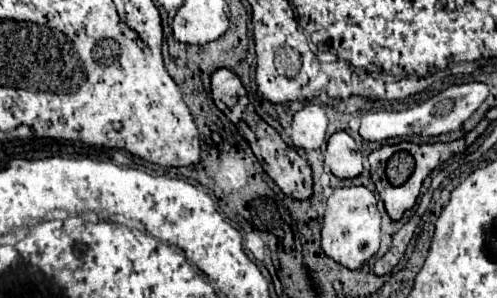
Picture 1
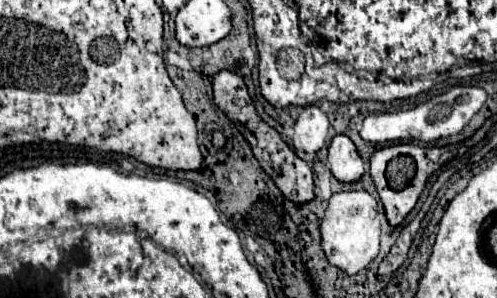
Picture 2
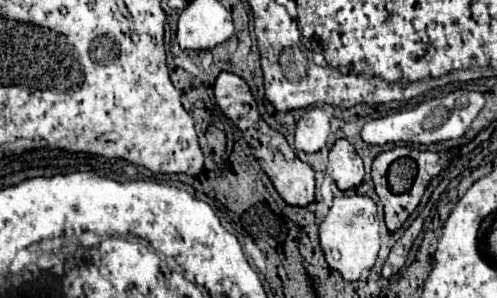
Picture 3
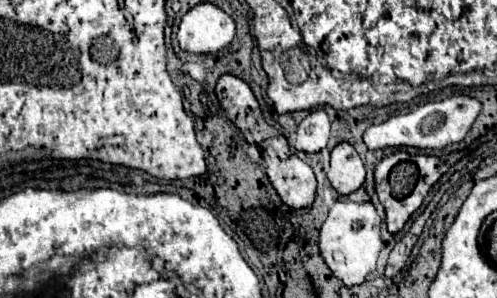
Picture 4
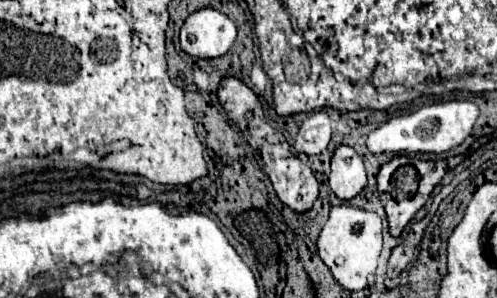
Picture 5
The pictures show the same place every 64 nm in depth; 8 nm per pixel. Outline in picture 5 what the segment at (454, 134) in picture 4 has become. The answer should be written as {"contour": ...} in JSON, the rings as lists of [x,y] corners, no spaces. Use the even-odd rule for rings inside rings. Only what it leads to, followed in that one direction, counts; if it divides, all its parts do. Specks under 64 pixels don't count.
{"contour":[[[452,100],[446,104],[424,106],[414,114],[392,118],[374,132],[368,134],[368,150],[372,154],[410,154],[410,152],[434,152],[442,154],[460,146],[472,132],[478,118],[478,106],[466,100]]]}

